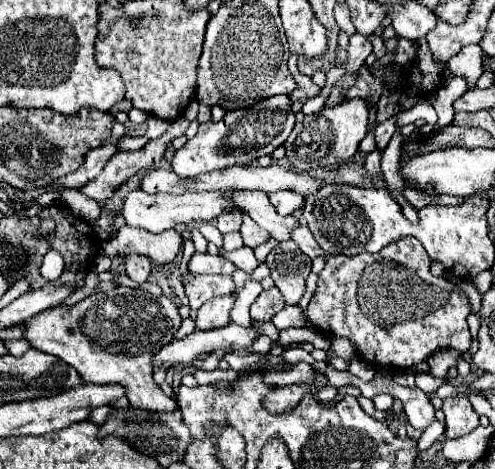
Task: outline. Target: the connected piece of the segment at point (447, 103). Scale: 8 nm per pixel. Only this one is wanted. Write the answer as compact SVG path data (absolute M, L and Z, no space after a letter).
M450 77L440 83L440 89L436 91L436 101L434 109L438 113L438 127L446 127L454 119L454 107L452 103L466 93L466 81L460 77Z

